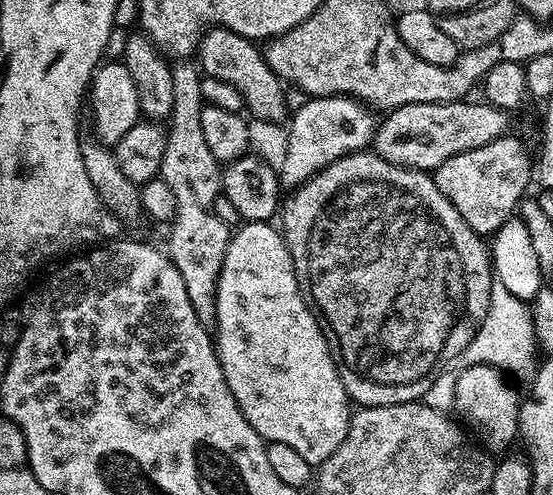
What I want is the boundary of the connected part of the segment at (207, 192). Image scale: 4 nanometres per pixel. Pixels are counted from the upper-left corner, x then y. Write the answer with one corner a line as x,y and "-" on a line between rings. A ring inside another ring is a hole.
178,60
171,65
173,108
168,117
166,149
160,177
168,184
175,198
175,216
170,229
170,261
184,278
188,302
196,310
196,318
207,330
214,328
216,318
216,286
224,264
224,254
230,245
231,225
225,224
214,212
216,198
222,192
222,174
212,150
208,150
204,130
200,127
200,110
203,106
202,76
197,65
190,60

